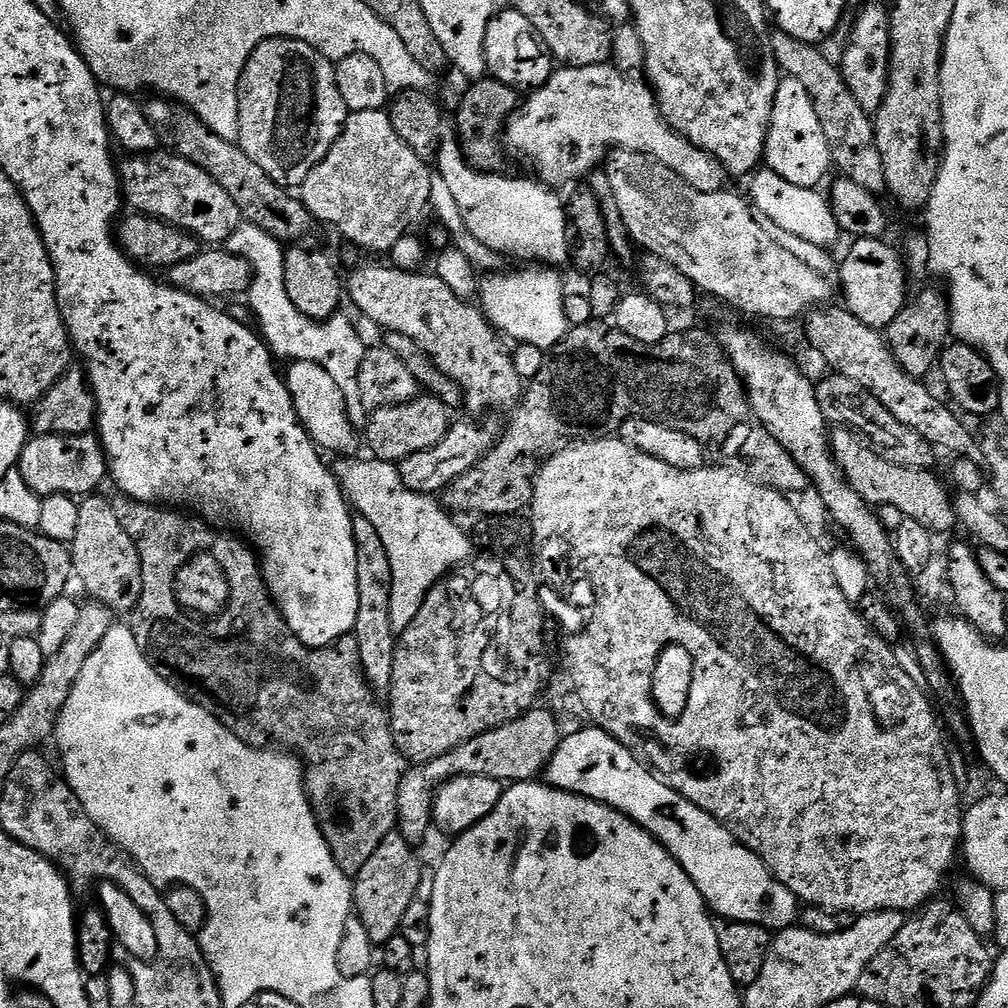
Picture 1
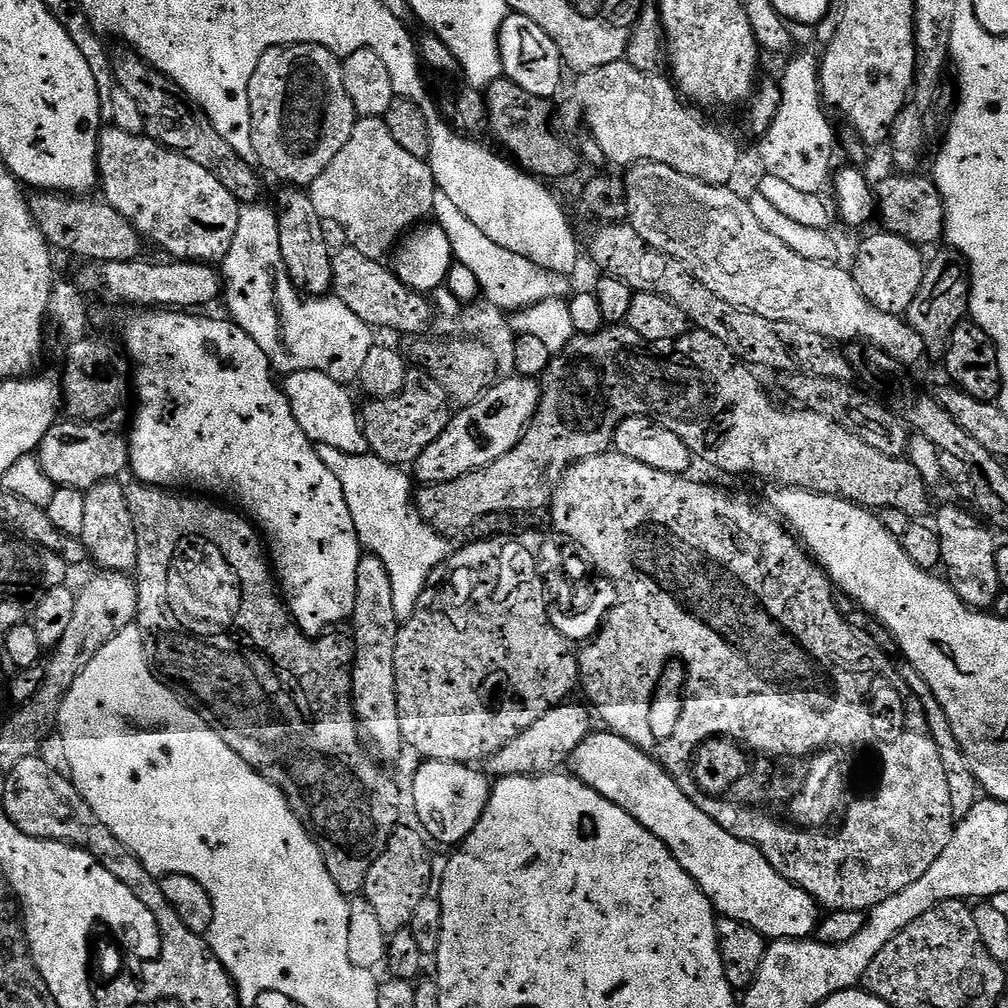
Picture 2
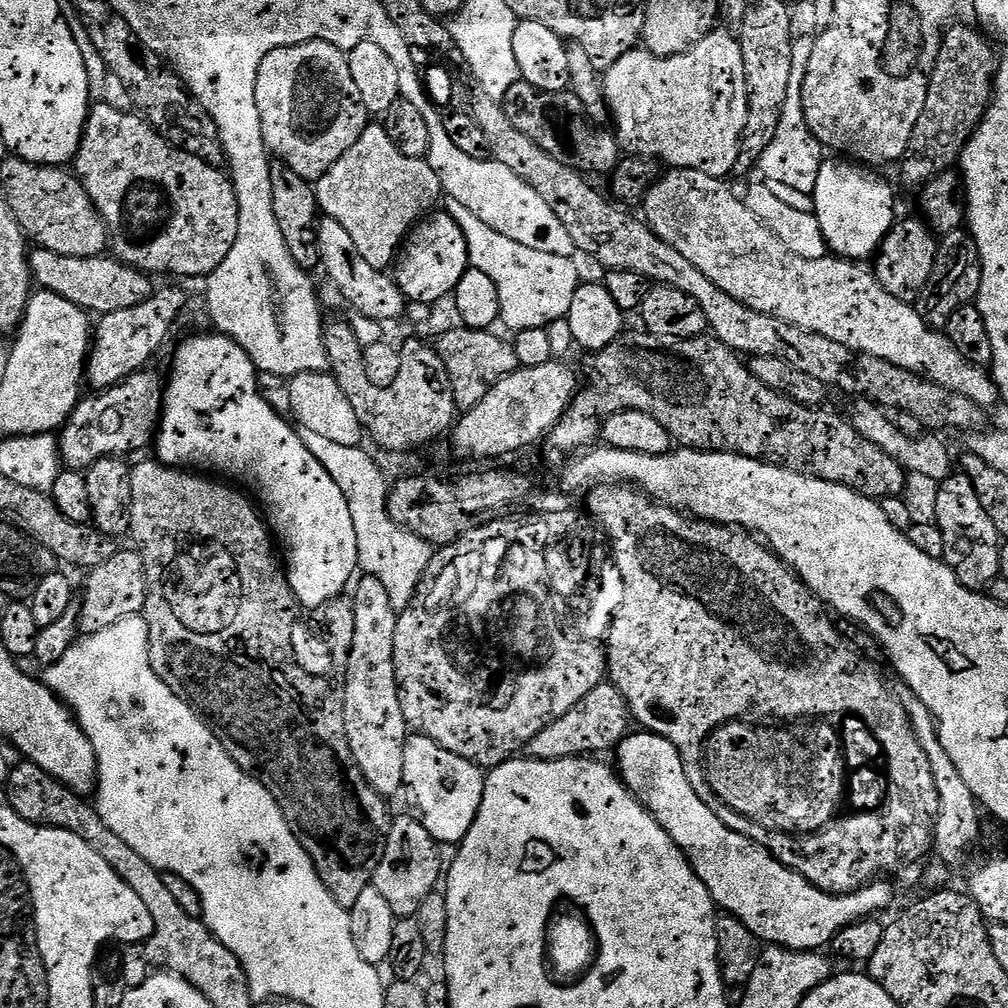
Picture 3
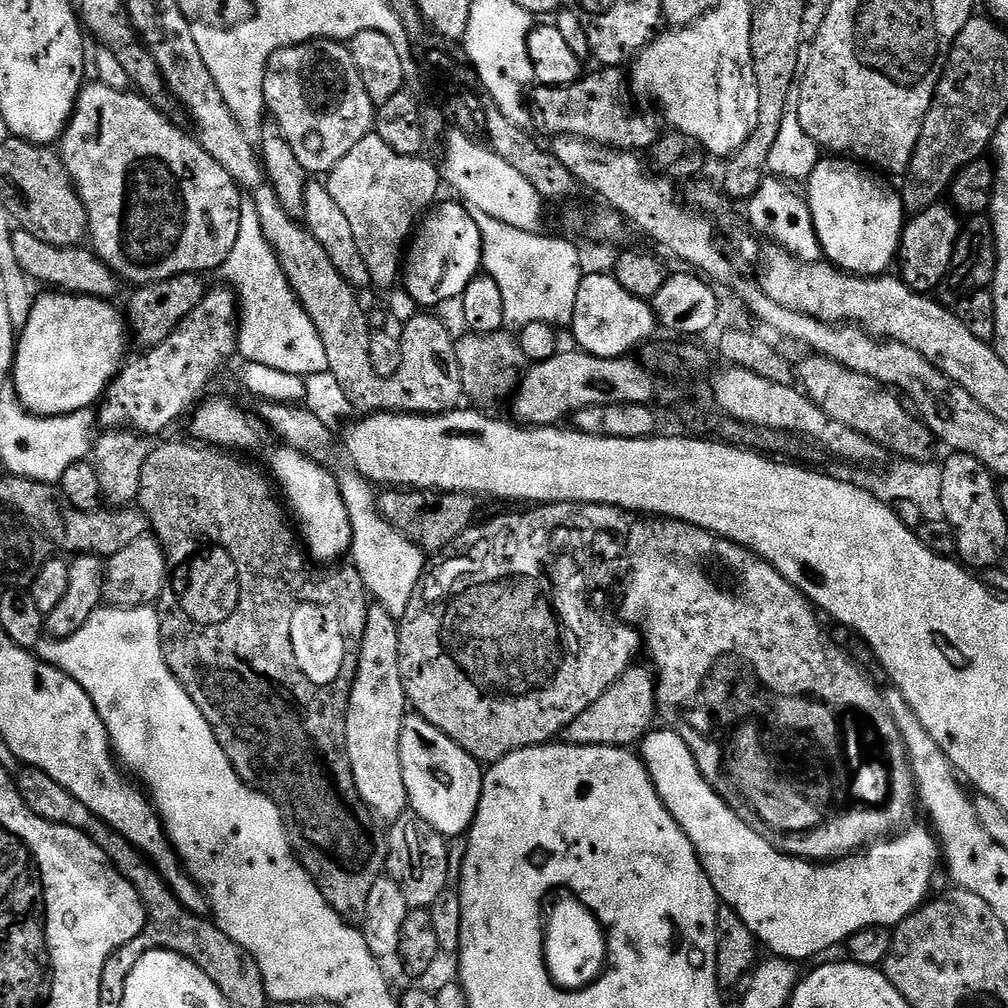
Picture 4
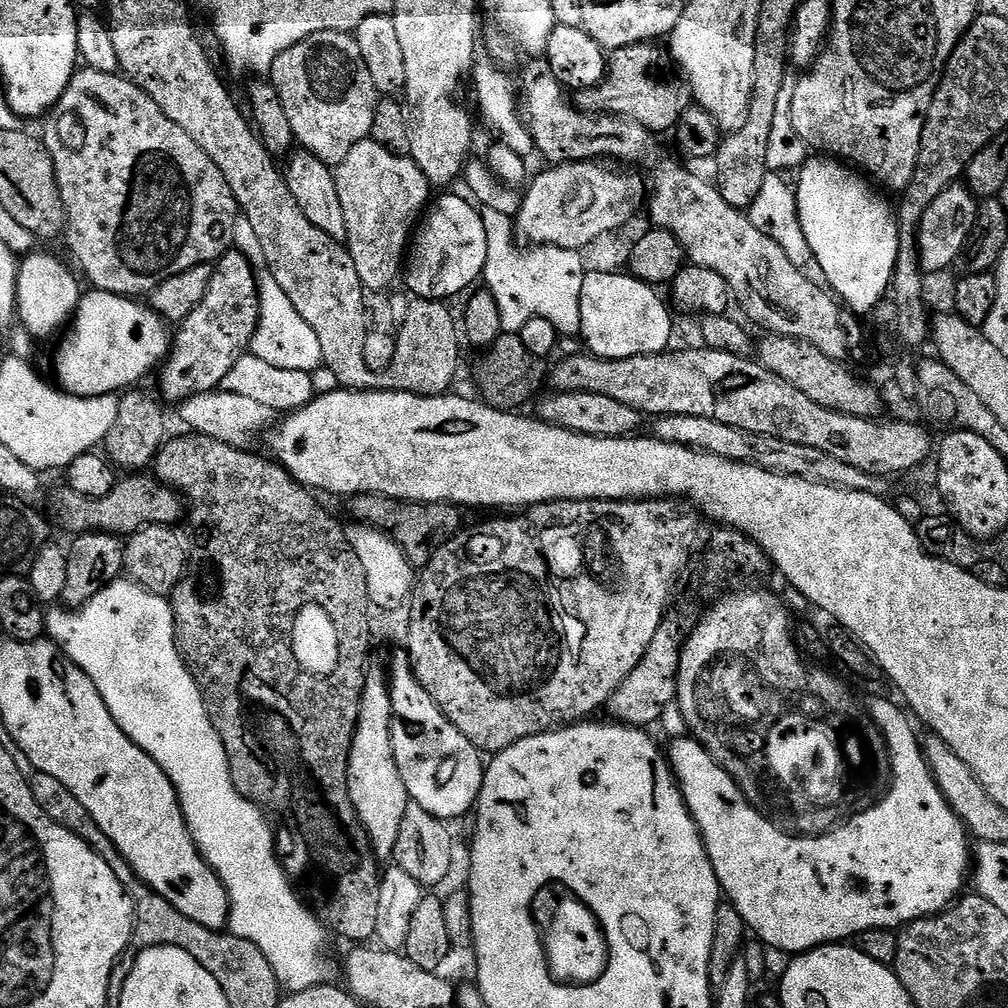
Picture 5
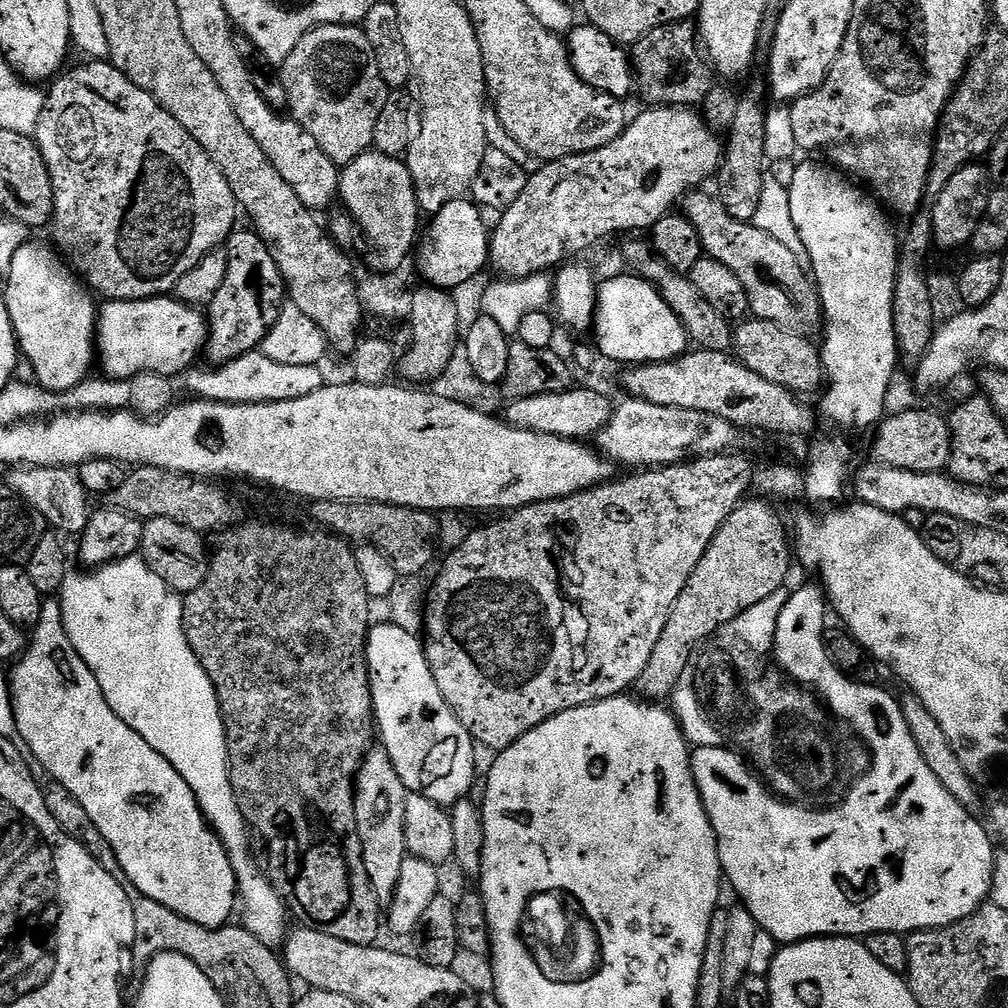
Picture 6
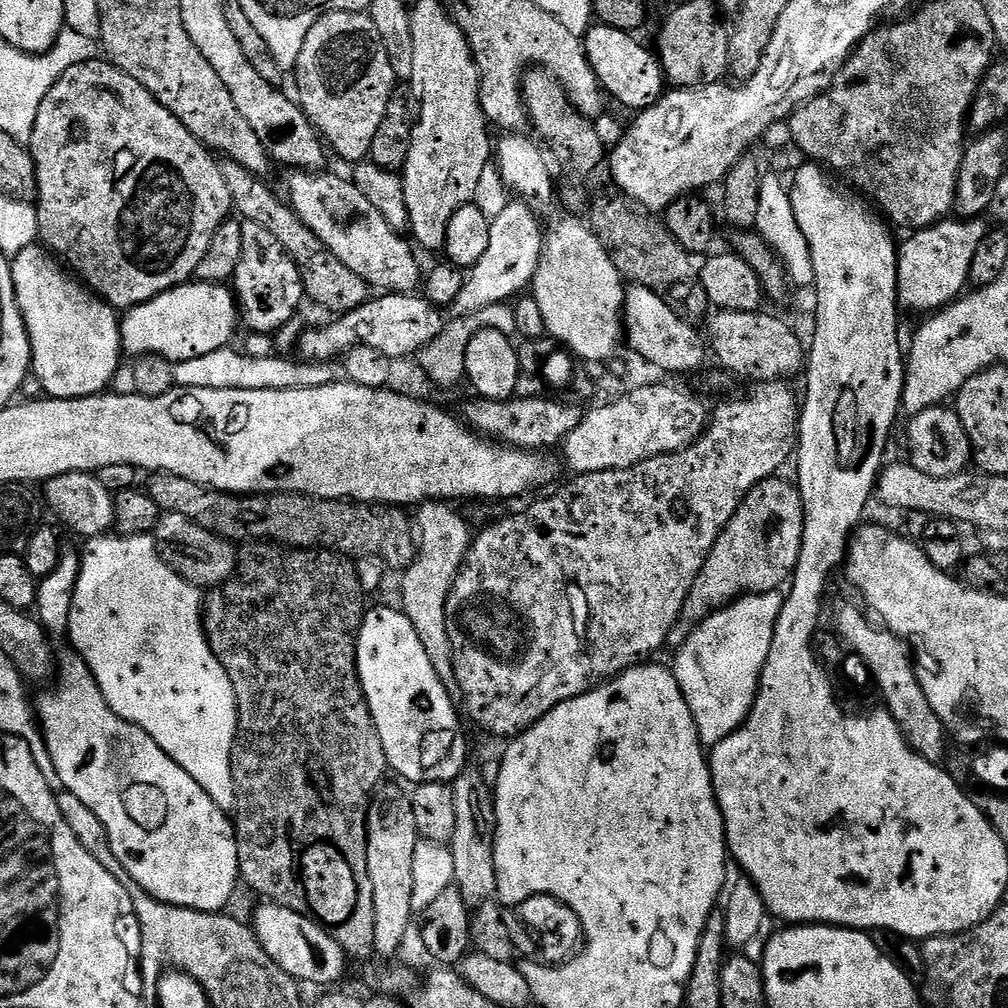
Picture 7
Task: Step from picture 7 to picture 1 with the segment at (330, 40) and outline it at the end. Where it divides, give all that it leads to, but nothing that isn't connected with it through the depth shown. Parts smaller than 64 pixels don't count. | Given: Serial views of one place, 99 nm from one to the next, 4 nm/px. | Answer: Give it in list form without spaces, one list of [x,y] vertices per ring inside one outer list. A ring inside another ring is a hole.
[[[267,40],[250,54],[242,70],[238,94],[238,147],[246,153],[266,174],[285,190],[299,189],[304,180],[330,154],[334,142],[342,134],[349,110],[342,102],[336,85],[336,69],[309,44],[300,40]]]

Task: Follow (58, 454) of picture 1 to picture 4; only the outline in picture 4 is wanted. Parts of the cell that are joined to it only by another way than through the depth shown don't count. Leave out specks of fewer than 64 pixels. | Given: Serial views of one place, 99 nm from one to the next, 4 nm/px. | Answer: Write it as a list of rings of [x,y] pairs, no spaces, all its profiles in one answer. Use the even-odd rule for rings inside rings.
[[[224,288],[205,291],[202,302],[182,318],[170,338],[121,367],[98,404],[101,429],[131,430],[155,438],[179,416],[187,417],[193,411],[212,379],[223,370],[224,363],[235,357],[239,347],[238,301],[231,289]]]

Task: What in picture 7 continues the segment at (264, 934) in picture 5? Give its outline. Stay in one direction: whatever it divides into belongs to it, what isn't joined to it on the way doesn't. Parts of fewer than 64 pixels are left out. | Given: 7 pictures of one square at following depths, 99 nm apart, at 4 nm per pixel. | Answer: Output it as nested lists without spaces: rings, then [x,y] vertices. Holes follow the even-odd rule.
[[[105,534],[93,536],[87,541],[88,544],[82,548],[80,558],[80,577],[76,583],[76,597],[70,610],[70,626],[68,627],[67,639],[71,647],[75,648],[77,654],[84,659],[86,666],[94,674],[106,702],[126,722],[138,725],[175,764],[182,766],[206,794],[218,805],[219,808],[232,810],[236,807],[236,795],[234,794],[234,778],[232,777],[232,745],[236,742],[236,695],[234,686],[218,658],[210,650],[208,639],[204,637],[204,621],[202,619],[202,592],[196,585],[186,582],[177,572],[170,570],[166,562],[158,554],[156,541],[148,534]]]

